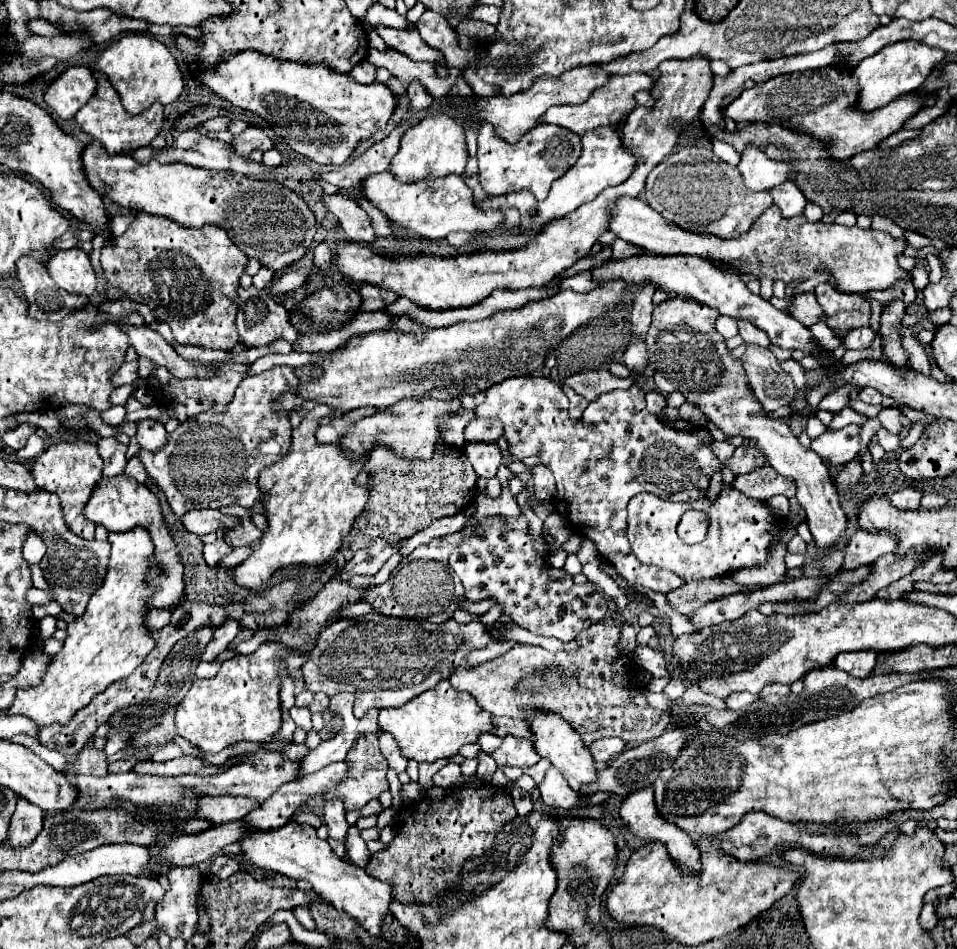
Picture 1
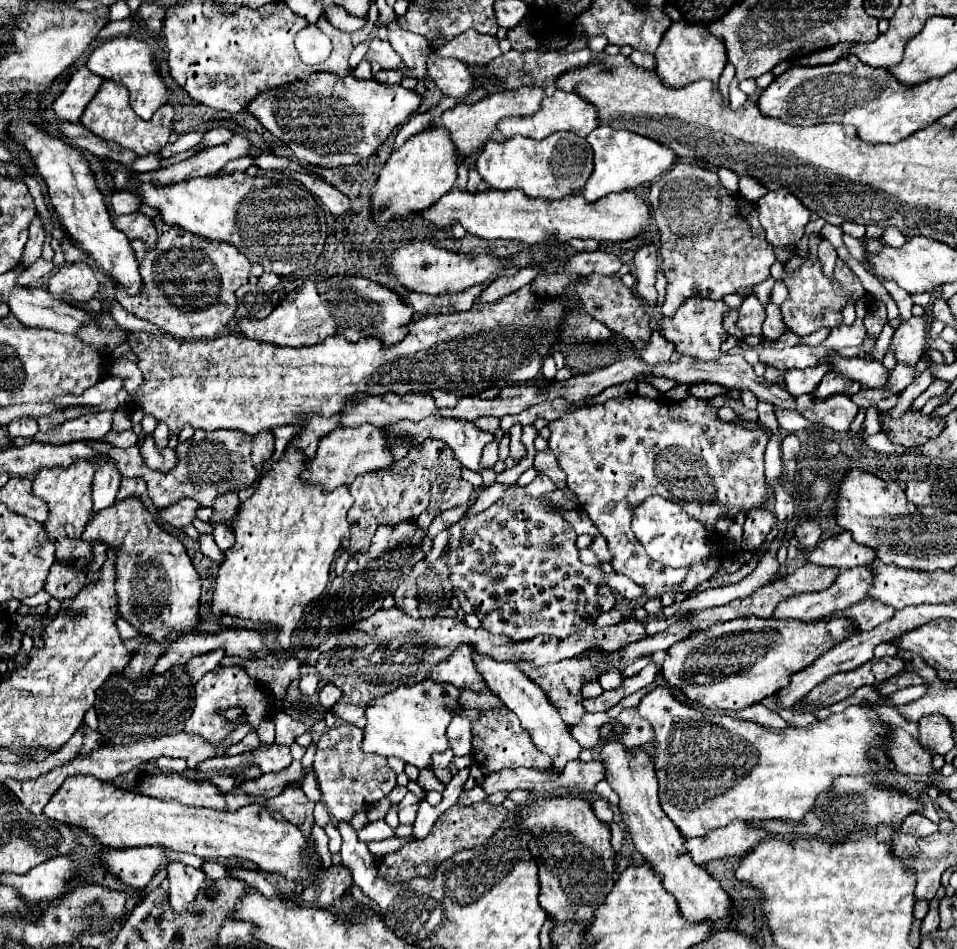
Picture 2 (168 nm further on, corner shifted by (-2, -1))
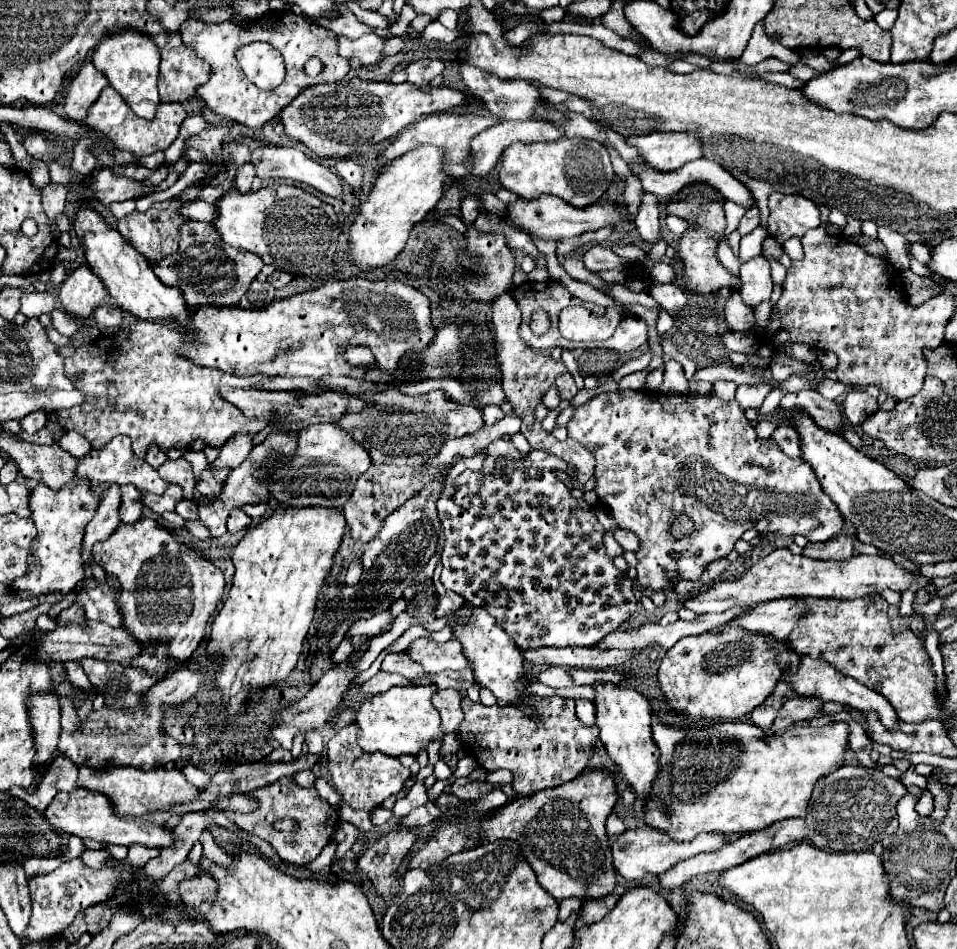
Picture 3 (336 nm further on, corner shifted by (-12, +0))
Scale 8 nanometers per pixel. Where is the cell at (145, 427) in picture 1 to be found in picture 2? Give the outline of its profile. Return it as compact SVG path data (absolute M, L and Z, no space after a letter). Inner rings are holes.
M148 436L140 448L140 454L146 462L148 468L152 470L158 470L158 472L166 472L166 470L172 470L172 466L176 466L178 462L178 456L172 448L164 448L164 450L158 450L154 446L154 438Z

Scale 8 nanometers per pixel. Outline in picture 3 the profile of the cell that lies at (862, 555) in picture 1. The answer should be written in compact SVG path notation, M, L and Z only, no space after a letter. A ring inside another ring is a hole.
M838 535L830 541L824 541L824 543L808 543L802 551L804 557L810 557L810 559L848 559L852 555L856 555L856 547L854 547L854 535Z

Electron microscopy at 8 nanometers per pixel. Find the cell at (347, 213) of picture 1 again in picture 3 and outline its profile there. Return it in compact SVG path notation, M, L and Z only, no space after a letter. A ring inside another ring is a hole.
M262 147L252 151L252 163L256 165L256 175L262 179L292 179L302 181L320 193L342 199L344 189L334 171L312 161L306 153L286 147Z

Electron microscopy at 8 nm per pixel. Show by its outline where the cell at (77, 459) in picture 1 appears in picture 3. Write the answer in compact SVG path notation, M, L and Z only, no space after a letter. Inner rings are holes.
M74 477L68 485L64 485L58 491L52 491L46 485L36 485L32 489L32 521L36 523L38 535L32 541L30 549L30 569L26 577L20 577L16 585L10 585L14 591L22 595L34 595L40 593L70 593L74 587L84 579L84 563L82 563L82 539L84 529L88 521L92 521L96 507L98 507L98 495L92 491L88 479Z

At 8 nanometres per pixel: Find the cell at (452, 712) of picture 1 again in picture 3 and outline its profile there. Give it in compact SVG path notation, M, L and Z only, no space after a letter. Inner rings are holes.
M396 685L386 693L378 693L366 699L356 715L360 725L360 747L366 753L380 751L384 755L418 755L420 749L426 749L430 741L444 739L440 731L440 715L432 703L438 687L430 685Z

